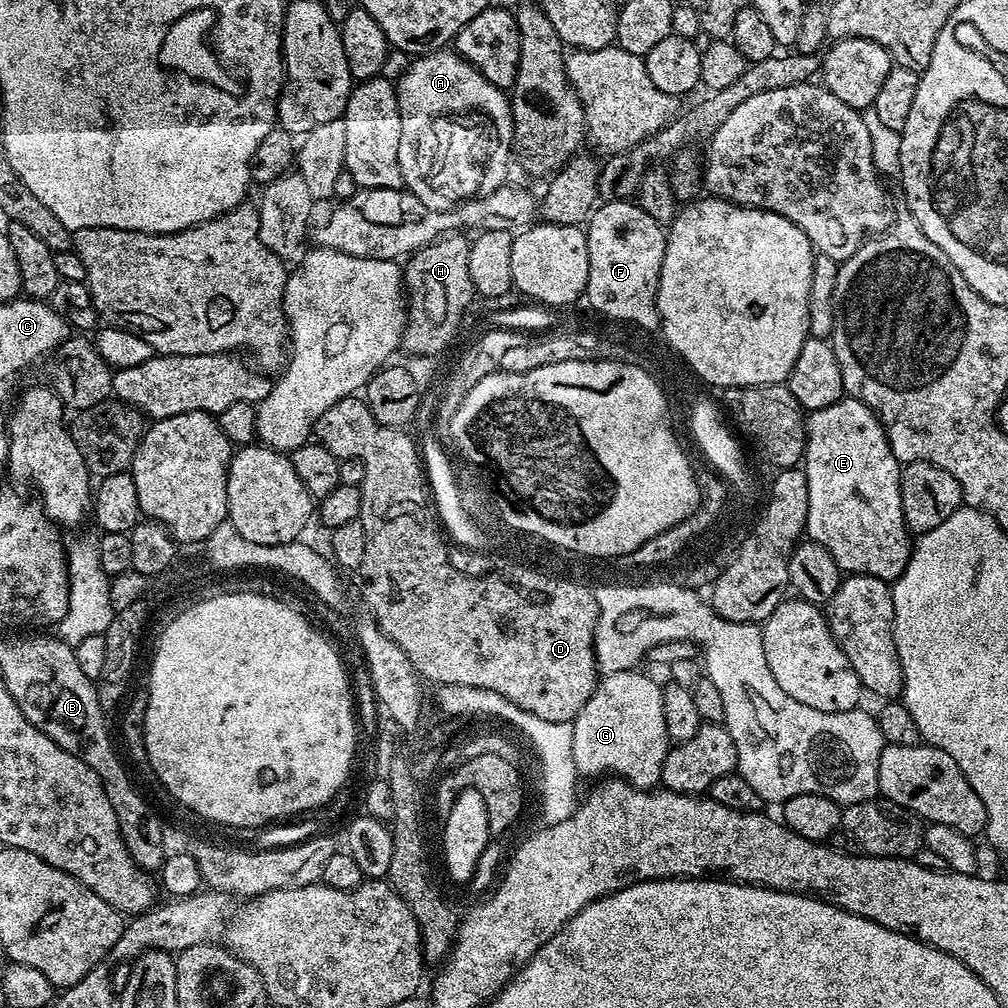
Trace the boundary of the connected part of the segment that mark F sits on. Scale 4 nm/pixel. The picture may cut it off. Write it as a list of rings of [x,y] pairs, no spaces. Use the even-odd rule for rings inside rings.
[[[610,200],[601,203],[593,211],[586,224],[588,233],[588,257],[590,270],[588,271],[588,287],[586,300],[597,313],[615,313],[615,316],[636,319],[640,324],[660,328],[660,312],[656,308],[656,291],[660,285],[660,271],[664,257],[665,229],[658,221],[646,214],[636,202],[627,200]]]

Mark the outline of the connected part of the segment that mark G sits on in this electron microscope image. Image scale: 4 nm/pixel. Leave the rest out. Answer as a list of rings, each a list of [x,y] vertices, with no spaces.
[[[640,670],[607,673],[571,725],[577,777],[604,778],[611,774],[645,790],[660,784],[662,762],[670,747],[662,714],[662,688]]]

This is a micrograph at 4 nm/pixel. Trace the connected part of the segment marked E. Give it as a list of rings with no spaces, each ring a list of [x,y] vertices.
[[[841,398],[836,404],[831,404],[825,408],[819,408],[817,412],[811,413],[806,420],[806,443],[804,446],[804,459],[802,467],[808,479],[808,523],[806,532],[811,539],[816,540],[834,558],[834,562],[845,573],[860,573],[870,575],[874,578],[882,579],[887,582],[894,582],[906,570],[908,560],[912,556],[914,547],[913,537],[910,535],[908,524],[904,521],[904,511],[902,510],[902,494],[900,493],[900,473],[902,465],[899,460],[894,458],[894,454],[888,445],[888,434],[880,423],[880,417],[867,408],[862,400],[851,398]]]

